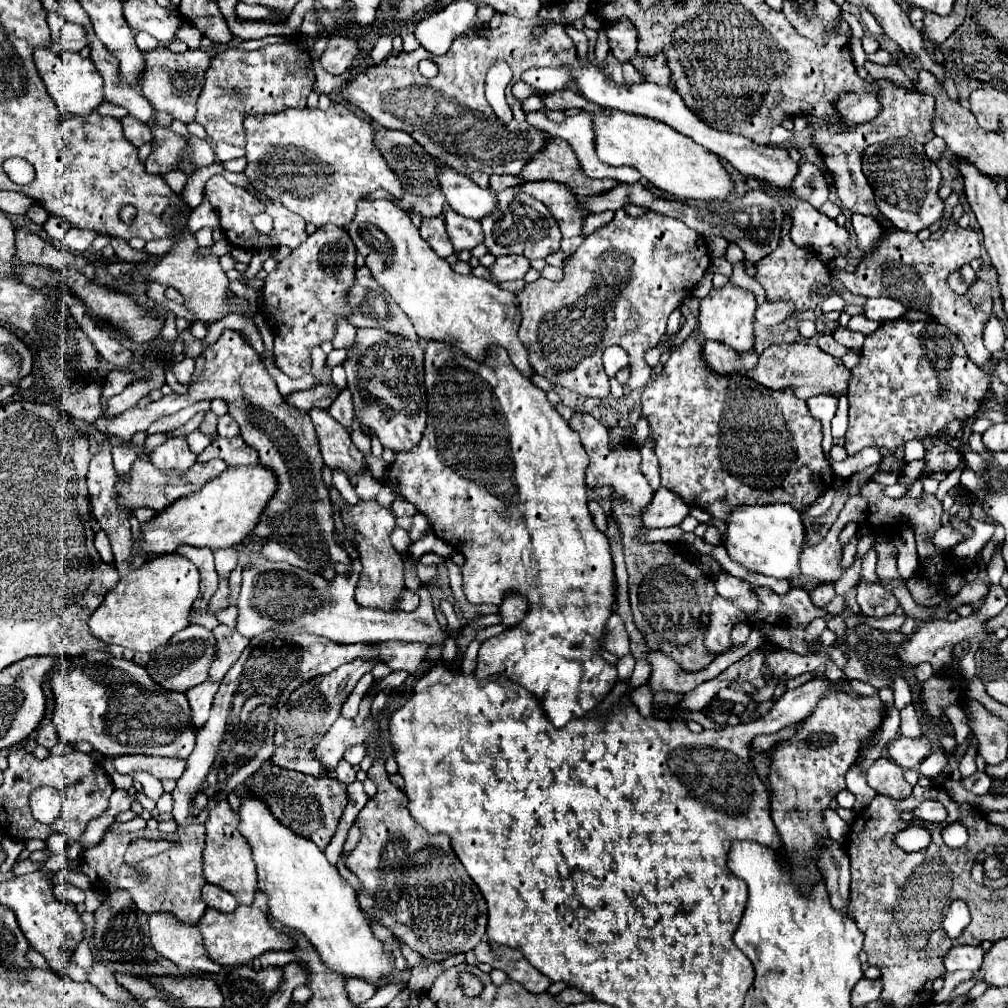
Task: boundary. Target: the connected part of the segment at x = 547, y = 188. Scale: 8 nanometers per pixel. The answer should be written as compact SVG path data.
M524 182L518 186L526 194L532 194L536 200L544 202L550 214L556 218L560 232L564 238L572 238L582 234L582 220L584 214L578 212L576 194L558 182Z

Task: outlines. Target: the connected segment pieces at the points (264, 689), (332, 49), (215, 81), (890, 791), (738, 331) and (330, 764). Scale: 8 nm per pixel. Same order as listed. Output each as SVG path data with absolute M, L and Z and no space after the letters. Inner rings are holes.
M264 632L254 638L220 682L220 688L212 702L210 718L204 728L196 732L196 746L186 760L186 770L180 776L176 790L172 792L172 816L178 826L204 824L208 820L208 810L212 810L216 802L226 800L226 796L234 792L236 786L254 776L272 756L278 712L276 698L288 702L290 694L306 680L312 680L320 674L330 674L338 666L356 658L380 658L392 670L416 674L420 664L426 660L428 648L430 646L422 642L380 642L376 646L336 644L314 634L278 636L276 632Z
M332 36L328 40L326 50L320 56L320 64L328 74L340 76L342 72L346 72L352 66L352 60L360 52L360 48L362 48L362 44L358 40Z
M296 38L290 44L272 44L262 50L226 50L220 52L206 74L202 94L198 98L196 122L204 126L210 142L228 142L244 146L244 118L248 114L278 114L286 108L304 108L306 96L312 92L314 74L306 70L308 52Z
M882 756L868 768L868 784L884 796L890 798L908 798L912 786L904 780L904 770L892 762L892 758Z
M724 284L718 290L710 290L706 298L700 300L700 334L706 340L718 340L732 346L736 352L746 352L754 346L754 312L758 304L752 292L738 288L734 284Z
M338 716L338 720L322 736L320 744L316 746L316 750L312 754L316 754L316 760L320 762L320 766L324 766L324 770L328 770L328 774L332 774L334 768L338 766L338 762L342 760L344 752L354 744L362 744L366 740L366 736L372 732L372 728L374 728L372 718L368 718L362 726L354 726L352 720Z

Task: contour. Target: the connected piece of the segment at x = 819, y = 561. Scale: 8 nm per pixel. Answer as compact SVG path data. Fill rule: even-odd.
M838 528L830 530L830 536L820 544L806 546L800 556L800 570L806 578L814 578L822 584L834 584L842 576L842 546L838 542ZM832 542L832 548L830 548Z

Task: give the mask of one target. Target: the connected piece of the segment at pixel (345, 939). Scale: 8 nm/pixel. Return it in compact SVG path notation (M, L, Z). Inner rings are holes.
M242 786L240 794L238 832L252 848L258 890L270 896L268 906L272 918L282 926L302 932L314 944L328 968L346 978L364 978L376 986L376 980L392 970L392 964L388 962L392 954L384 952L382 942L374 938L366 916L358 908L356 890L340 876L334 864L326 862L324 852L316 844L282 826L250 788Z

